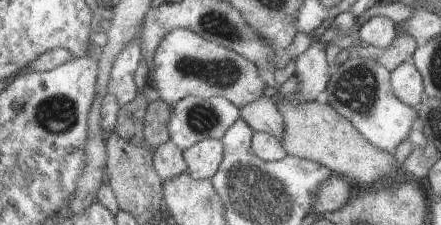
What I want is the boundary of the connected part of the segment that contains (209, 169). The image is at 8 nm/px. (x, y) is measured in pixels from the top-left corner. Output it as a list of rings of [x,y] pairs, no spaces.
[[[203,139],[182,151],[189,176],[210,179],[220,170],[224,158],[224,144],[217,139]]]

